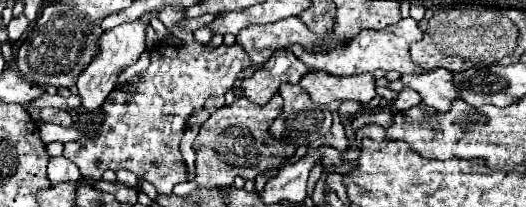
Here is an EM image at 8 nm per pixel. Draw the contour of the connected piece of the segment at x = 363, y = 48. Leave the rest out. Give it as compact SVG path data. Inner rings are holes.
M403 18L397 24L385 28L385 30L361 30L351 42L337 44L337 46L325 46L317 52L309 52L301 44L291 44L289 50L305 62L309 70L323 70L333 76L355 76L363 72L375 72L375 70L397 70L399 74L411 74L411 72L423 72L423 68L415 66L409 56L409 46L417 40L421 40L421 30L413 18Z

